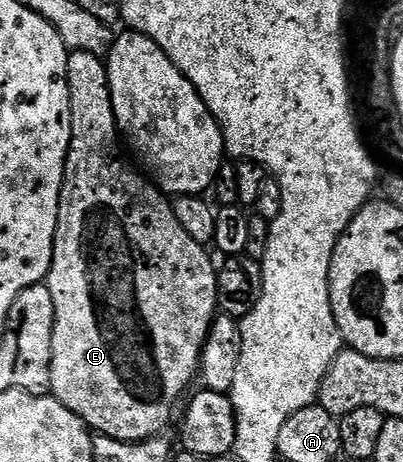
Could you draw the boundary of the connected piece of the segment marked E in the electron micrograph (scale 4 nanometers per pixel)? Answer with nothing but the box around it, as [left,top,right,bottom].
[44,52,219,443]

